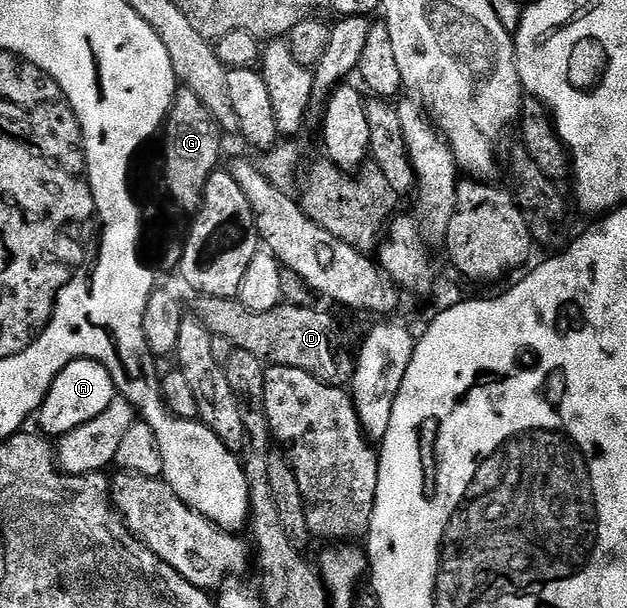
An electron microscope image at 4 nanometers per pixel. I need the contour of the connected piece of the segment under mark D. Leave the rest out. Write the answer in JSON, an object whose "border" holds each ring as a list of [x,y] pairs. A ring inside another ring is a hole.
{"border":[[[199,296],[197,300],[192,309],[193,316],[211,334],[232,339],[235,349],[250,351],[267,366],[296,367],[300,371],[308,371],[308,375],[320,379],[326,385],[346,387],[353,382],[356,357],[353,352],[346,350],[342,342],[342,329],[334,322],[332,314],[310,309],[309,304],[281,303],[272,310],[257,313],[232,297]]]}

